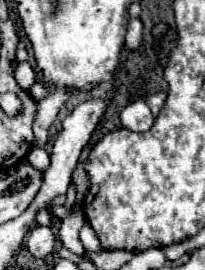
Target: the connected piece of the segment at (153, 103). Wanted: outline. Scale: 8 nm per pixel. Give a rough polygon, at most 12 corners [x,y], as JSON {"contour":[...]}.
{"contour":[[165,92],[145,98],[153,116],[161,112],[167,94]]}

